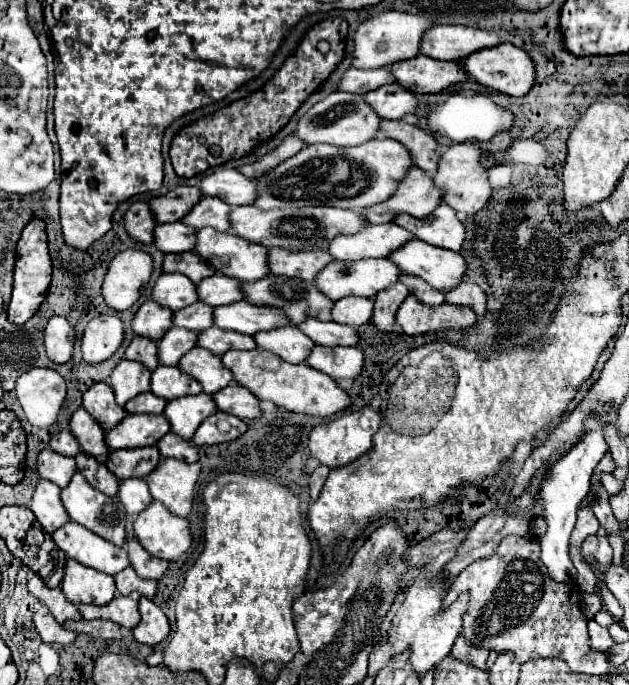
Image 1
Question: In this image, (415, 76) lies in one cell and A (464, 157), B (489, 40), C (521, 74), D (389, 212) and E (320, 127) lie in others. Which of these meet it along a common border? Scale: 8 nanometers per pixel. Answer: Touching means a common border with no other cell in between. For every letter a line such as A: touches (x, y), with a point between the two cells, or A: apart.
A: apart
B: touches (438, 59)
C: touches (464, 69)
D: apart
E: apart

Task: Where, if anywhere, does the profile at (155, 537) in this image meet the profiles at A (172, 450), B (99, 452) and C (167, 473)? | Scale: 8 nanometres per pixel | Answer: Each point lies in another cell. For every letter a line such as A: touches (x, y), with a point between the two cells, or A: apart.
A: apart
B: apart
C: touches (169, 509)

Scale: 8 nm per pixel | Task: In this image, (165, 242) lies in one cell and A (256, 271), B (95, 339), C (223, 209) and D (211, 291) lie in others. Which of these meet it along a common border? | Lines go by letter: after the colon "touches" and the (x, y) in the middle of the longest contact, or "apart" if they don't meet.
A: touches (195, 240)
B: apart
C: touches (188, 225)
D: apart

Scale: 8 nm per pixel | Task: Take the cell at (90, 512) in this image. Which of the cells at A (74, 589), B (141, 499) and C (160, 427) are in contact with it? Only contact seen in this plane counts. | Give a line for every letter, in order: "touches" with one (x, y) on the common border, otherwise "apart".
A: apart
B: touches (122, 504)
C: apart

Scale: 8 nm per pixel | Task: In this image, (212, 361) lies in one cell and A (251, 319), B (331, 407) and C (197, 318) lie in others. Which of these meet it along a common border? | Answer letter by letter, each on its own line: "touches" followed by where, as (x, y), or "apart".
A: apart
B: touches (227, 368)
C: apart

